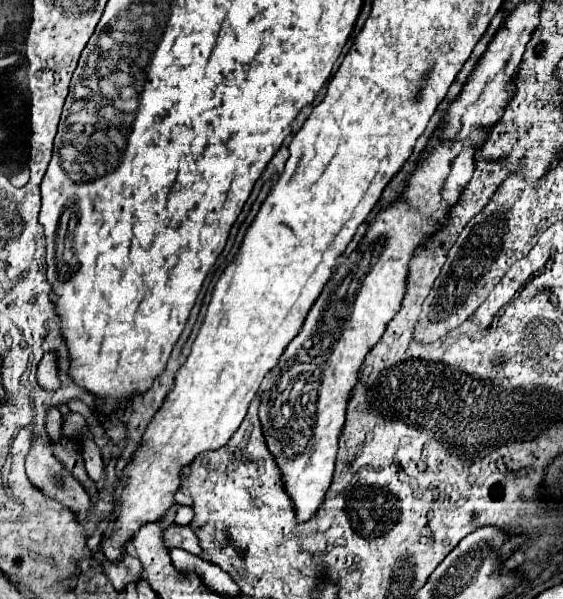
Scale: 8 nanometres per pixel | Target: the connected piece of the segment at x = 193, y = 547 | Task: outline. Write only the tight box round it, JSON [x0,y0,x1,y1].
[163,524,203,556]

